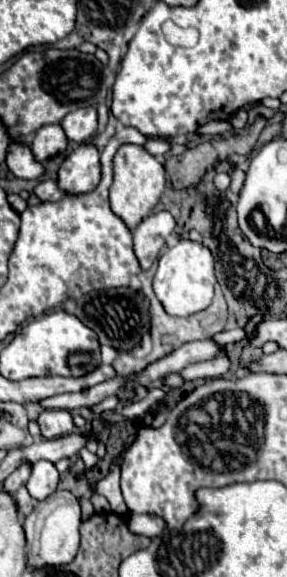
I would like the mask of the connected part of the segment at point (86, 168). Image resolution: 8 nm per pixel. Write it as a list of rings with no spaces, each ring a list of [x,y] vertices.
[[[85,142],[69,152],[65,162],[59,168],[59,186],[67,194],[85,194],[91,192],[101,180],[101,162],[99,150],[93,142]]]

